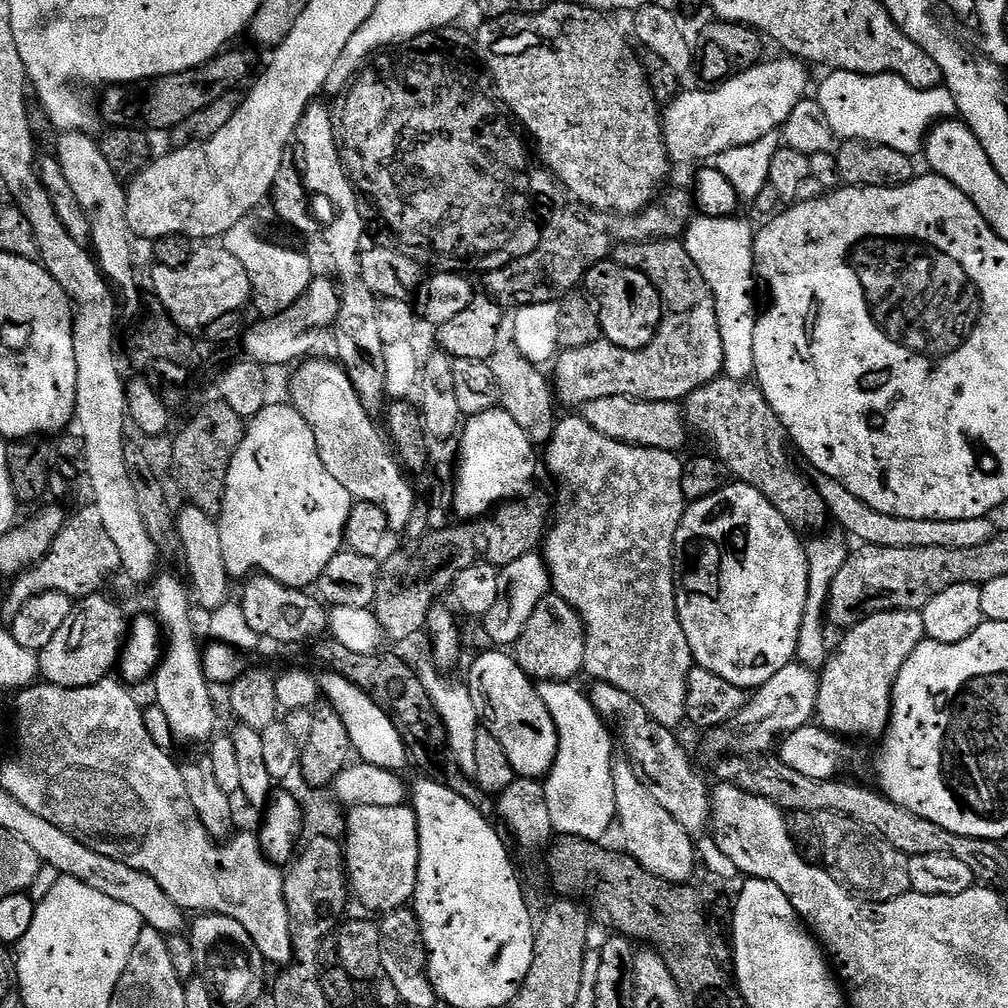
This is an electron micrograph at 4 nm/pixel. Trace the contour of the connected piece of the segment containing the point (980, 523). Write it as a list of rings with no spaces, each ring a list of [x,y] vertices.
[[[820,478],[814,487],[828,506],[831,519],[837,520],[852,535],[857,536],[860,544],[874,546],[890,546],[891,548],[953,548],[954,550],[970,550],[970,546],[982,546],[991,536],[996,535],[998,528],[988,518],[966,518],[965,520],[911,520],[910,518],[894,518],[890,514],[882,514],[866,502],[854,498],[846,486],[836,480]]]

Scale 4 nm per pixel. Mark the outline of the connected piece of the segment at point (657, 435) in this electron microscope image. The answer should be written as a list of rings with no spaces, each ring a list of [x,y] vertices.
[[[632,396],[598,398],[583,405],[582,415],[586,422],[590,422],[590,426],[623,444],[640,444],[644,448],[669,450],[680,450],[684,444],[686,412],[674,400],[635,400]]]

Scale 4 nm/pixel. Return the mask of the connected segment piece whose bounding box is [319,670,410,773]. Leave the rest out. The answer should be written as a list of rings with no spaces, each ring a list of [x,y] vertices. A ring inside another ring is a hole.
[[[331,670],[325,671],[319,677],[320,690],[323,699],[338,714],[346,725],[346,734],[350,734],[353,753],[363,763],[390,768],[393,772],[403,773],[404,767],[410,764],[409,750],[403,744],[401,734],[394,726],[386,710],[378,706],[370,692],[364,692],[352,681],[340,676]],[[360,755],[360,756],[359,756]]]

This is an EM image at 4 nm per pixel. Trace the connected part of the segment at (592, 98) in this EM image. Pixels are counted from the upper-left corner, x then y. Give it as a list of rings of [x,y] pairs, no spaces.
[[[567,2],[567,4],[549,3],[542,11],[529,16],[507,16],[497,20],[485,19],[483,23],[480,33],[475,33],[474,36],[475,43],[478,45],[479,59],[482,61],[483,67],[484,64],[488,67],[488,72],[492,75],[497,90],[500,91],[501,97],[499,96],[499,99],[506,105],[507,111],[521,125],[524,123],[532,131],[533,138],[540,143],[541,157],[539,156],[539,159],[543,161],[548,171],[555,175],[557,181],[563,187],[565,184],[580,199],[579,203],[583,207],[594,208],[597,212],[639,214],[642,209],[657,199],[658,193],[665,187],[665,185],[663,186],[664,179],[668,176],[668,168],[670,169],[668,151],[664,145],[662,108],[654,98],[643,63],[639,59],[624,60],[628,56],[628,42],[630,40],[615,24],[613,17],[594,9],[583,8],[582,5],[576,5],[573,2]]]

